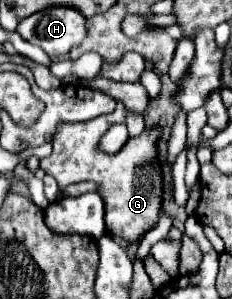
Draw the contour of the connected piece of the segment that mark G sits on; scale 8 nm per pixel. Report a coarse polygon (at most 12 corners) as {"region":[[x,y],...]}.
{"region":[[113,114],[59,124],[39,168],[95,182],[107,234],[137,244],[163,208],[161,128],[107,154]]}

